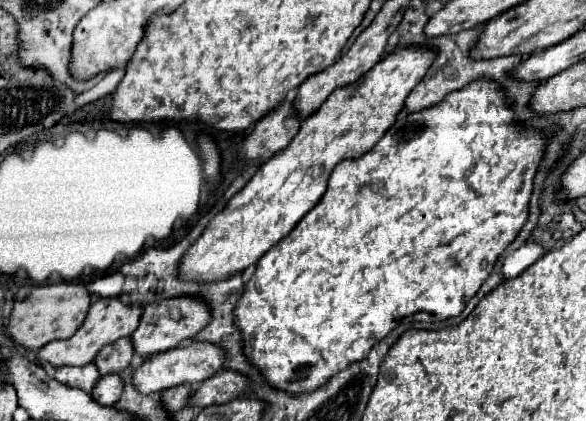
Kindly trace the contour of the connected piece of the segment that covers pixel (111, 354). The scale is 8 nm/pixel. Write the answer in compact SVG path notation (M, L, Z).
M118 339L116 343L110 343L102 347L102 351L94 357L94 365L98 367L100 375L110 373L122 373L134 355L134 349L130 349L130 339Z

